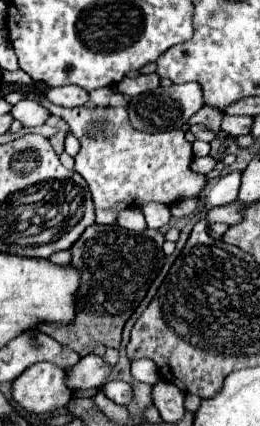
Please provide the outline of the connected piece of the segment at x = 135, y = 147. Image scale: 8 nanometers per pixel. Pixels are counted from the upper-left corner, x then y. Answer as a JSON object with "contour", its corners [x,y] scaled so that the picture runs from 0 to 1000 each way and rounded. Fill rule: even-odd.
{"contour":[[[150,230],[150,239],[212,272],[235,272],[265,300],[273,315],[304,324],[312,352],[288,366],[288,404],[304,404],[327,427],[342,432],[342,446],[358,455],[365,488],[419,488],[435,479],[488,479],[488,484],[542,484],[558,474],[619,474],[619,479],[665,479],[696,465],[742,465],[765,460],[788,441],[788,413],[750,408],[727,390],[742,376],[735,338],[712,329],[704,305],[658,305],[658,310],[612,310],[612,315],[565,315],[535,310],[496,291],[488,258],[481,254],[227,254],[212,244],[181,244],[181,235]]]}

